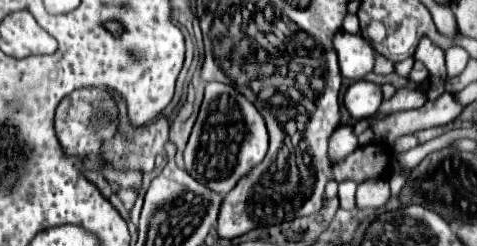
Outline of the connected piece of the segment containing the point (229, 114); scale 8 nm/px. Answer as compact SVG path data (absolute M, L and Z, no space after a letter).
M209 82L205 88L199 118L193 126L191 138L183 154L187 172L213 192L225 196L227 192L231 192L231 188L235 188L239 178L247 176L251 168L263 162L267 148L269 132L259 110L233 86Z

